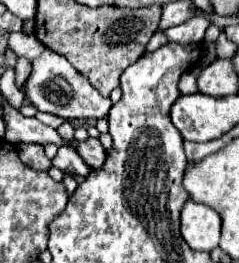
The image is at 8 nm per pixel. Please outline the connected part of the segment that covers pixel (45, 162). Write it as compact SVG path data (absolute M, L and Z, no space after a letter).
M16 145L20 159L24 161L24 165L36 169L36 171L46 171L50 169L50 159L44 155L44 147L42 145Z

